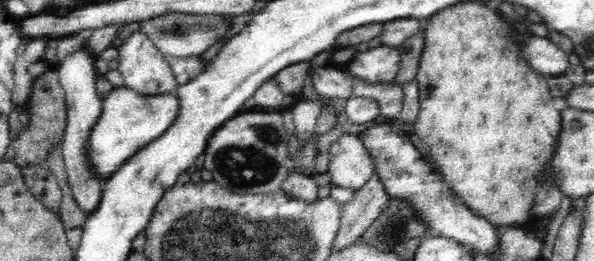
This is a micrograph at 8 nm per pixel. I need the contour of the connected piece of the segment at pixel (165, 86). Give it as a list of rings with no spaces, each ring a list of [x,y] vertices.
[[[140,31],[130,34],[119,48],[117,60],[119,62],[117,70],[124,80],[123,86],[131,88],[141,96],[160,96],[175,92],[177,82],[173,70],[170,68],[166,56],[160,52],[148,35]]]

